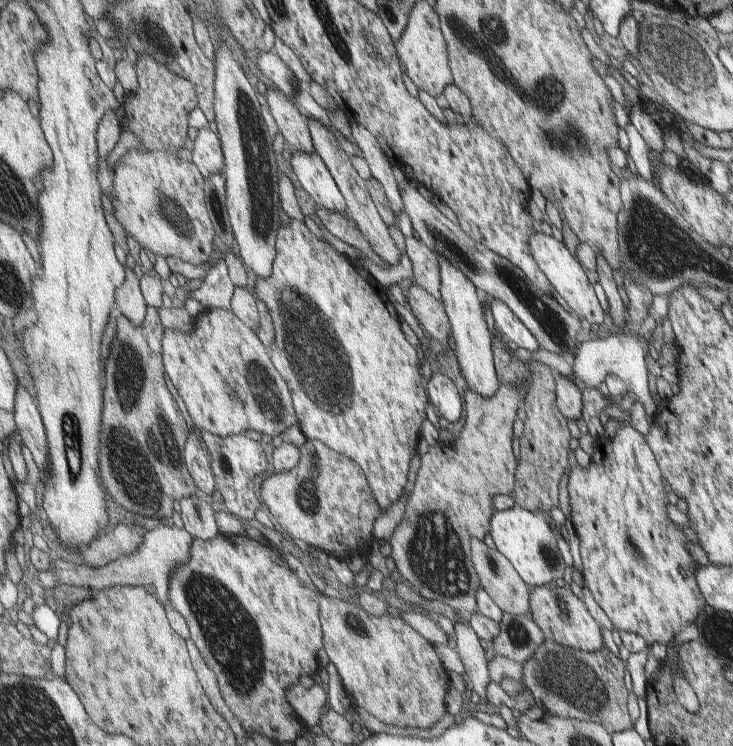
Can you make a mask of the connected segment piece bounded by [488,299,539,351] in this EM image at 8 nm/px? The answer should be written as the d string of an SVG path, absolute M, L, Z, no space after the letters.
M491 299L488 310L493 315L495 328L500 332L504 340L511 340L515 346L528 351L534 351L539 348L535 338L503 302Z

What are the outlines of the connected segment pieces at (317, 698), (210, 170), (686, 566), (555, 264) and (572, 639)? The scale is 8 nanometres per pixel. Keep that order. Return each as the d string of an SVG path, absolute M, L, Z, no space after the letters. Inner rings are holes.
M317 681L310 688L302 688L299 684L288 690L288 700L293 706L294 714L309 728L313 728L319 720L321 713L327 708L325 701L325 692L318 685Z
M206 127L197 130L191 154L194 164L205 178L224 172L222 141L215 129Z
M616 420L612 422L612 427L615 428L615 424L618 424L614 433L609 437L599 437L595 440L593 446L592 457L589 458L589 463L585 467L581 467L575 464L569 471L567 476L567 493L569 494L569 510L571 511L570 521L579 541L579 553L581 556L581 566L583 567L583 583L584 586L589 589L593 599L599 609L601 609L609 622L618 631L626 631L629 633L637 634L641 636L641 639L646 643L647 648L658 642L659 644L667 645L671 640L671 637L677 633L681 628L693 623L693 620L697 618L701 606L703 606L703 594L699 590L699 586L696 582L695 573L698 565L693 562L693 558L689 556L685 544L687 544L687 538L683 536L681 528L669 520L667 516L667 496L665 496L665 490L663 490L663 482L661 482L660 468L658 461L655 458L652 450L649 450L649 446L645 444L645 438L639 432L636 432L626 421L618 423Z
M537 232L529 238L529 246L533 258L539 264L541 273L547 278L549 285L555 289L555 292L565 301L565 304L571 308L577 318L585 319L587 323L597 327L603 321L603 310L594 294L589 280L585 277L581 266L576 258L568 252L568 248L563 243L557 242L552 236L547 236L542 232Z
M553 582L529 588L528 606L531 619L545 639L586 652L596 652L603 648L600 626L588 614L582 600L578 600L573 592L570 592L570 588L557 588Z

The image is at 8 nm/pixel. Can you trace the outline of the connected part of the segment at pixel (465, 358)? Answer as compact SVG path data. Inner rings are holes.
M438 256L438 268L440 275L440 296L442 308L450 327L449 343L453 350L453 357L457 361L459 373L467 389L481 396L491 396L498 390L499 376L495 376L494 362L491 362L491 348L489 348L489 332L483 322L483 312L479 306L479 300L475 296L473 284L465 278L459 270L456 270L449 262Z

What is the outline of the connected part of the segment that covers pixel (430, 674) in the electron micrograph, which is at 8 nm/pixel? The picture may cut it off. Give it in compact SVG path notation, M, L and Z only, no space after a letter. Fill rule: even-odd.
M321 595L322 649L333 663L341 685L354 707L363 708L383 724L431 728L445 712L443 694L447 674L431 644L401 617L369 615L351 601Z

